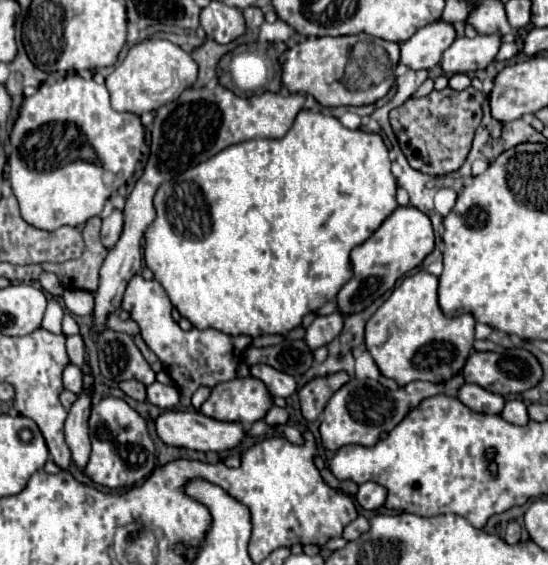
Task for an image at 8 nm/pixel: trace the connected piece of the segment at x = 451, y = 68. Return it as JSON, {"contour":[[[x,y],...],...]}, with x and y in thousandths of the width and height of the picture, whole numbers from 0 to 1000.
{"contour":[[[869,62],[869,65],[836,65],[807,97],[803,119],[807,126],[821,136],[832,129],[858,129],[858,126],[872,126],[872,122],[887,122],[887,115],[905,101],[912,87],[912,65],[909,62]]]}

